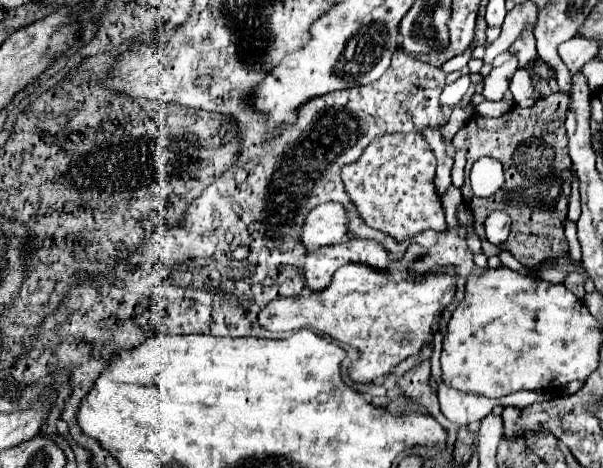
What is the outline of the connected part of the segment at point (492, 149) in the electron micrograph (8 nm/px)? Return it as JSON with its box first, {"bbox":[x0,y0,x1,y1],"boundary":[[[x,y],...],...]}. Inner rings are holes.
{"bbox":[454,92,572,266],"boundary":[[[564,92],[560,94],[550,94],[548,98],[540,98],[532,108],[512,108],[510,112],[502,114],[500,118],[484,118],[484,116],[472,116],[466,126],[454,136],[454,146],[462,148],[466,152],[466,176],[470,174],[472,164],[480,158],[480,156],[490,156],[496,158],[498,162],[502,162],[504,166],[504,174],[506,174],[506,182],[502,186],[502,190],[498,190],[494,196],[490,198],[478,198],[472,194],[470,190],[470,182],[466,178],[466,184],[462,186],[462,196],[466,206],[472,210],[474,214],[474,228],[482,238],[482,250],[486,256],[496,256],[500,254],[500,250],[510,252],[522,266],[534,266],[538,262],[542,262],[548,256],[564,256],[568,250],[568,242],[564,236],[564,220],[566,220],[566,212],[568,212],[568,200],[570,200],[570,190],[572,190],[572,162],[568,156],[568,142],[566,142],[566,130],[564,130],[564,120],[566,120],[566,106],[570,104],[570,98],[566,98]],[[494,210],[504,210],[512,216],[512,232],[508,236],[508,240],[502,246],[492,246],[486,240],[484,234],[484,220],[490,212]]]}

